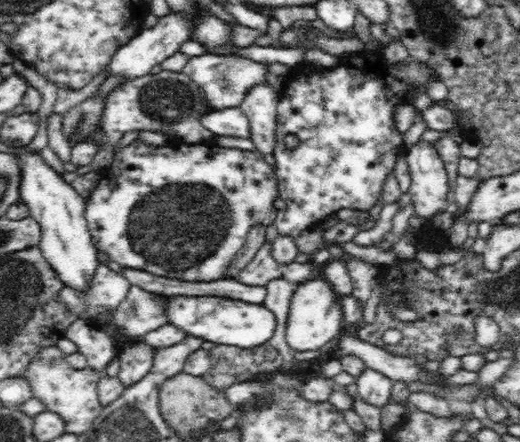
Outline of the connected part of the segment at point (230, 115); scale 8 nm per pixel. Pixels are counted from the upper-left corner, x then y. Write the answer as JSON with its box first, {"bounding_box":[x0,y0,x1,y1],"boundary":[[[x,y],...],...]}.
{"bounding_box":[200,107,250,139],"boundary":[[[239,107],[211,109],[200,119],[200,124],[215,137],[228,136],[250,139],[250,125],[246,115]]]}

